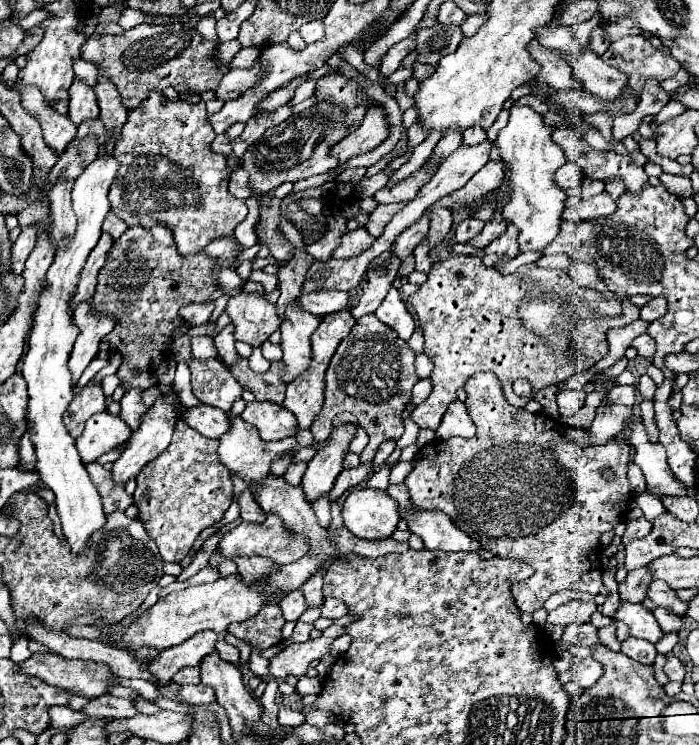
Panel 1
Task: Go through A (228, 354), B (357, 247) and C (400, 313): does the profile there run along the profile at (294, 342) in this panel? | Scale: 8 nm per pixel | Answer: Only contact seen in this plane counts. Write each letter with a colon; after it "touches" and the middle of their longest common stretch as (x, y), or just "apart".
A: apart
B: apart
C: apart

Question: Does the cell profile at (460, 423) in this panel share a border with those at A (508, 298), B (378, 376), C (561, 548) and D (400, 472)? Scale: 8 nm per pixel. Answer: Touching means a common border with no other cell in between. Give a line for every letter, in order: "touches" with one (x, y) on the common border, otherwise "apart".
A: touches (444, 413)
B: apart
C: touches (460, 436)
D: apart

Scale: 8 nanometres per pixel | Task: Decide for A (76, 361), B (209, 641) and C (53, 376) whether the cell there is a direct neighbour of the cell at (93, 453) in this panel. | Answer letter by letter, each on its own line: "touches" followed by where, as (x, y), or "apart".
A: apart
B: apart
C: touches (78, 453)

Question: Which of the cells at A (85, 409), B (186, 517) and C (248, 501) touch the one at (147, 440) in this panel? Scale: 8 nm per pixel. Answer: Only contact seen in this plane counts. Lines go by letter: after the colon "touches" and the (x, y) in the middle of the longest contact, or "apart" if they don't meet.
A: apart
B: touches (163, 451)
C: apart

